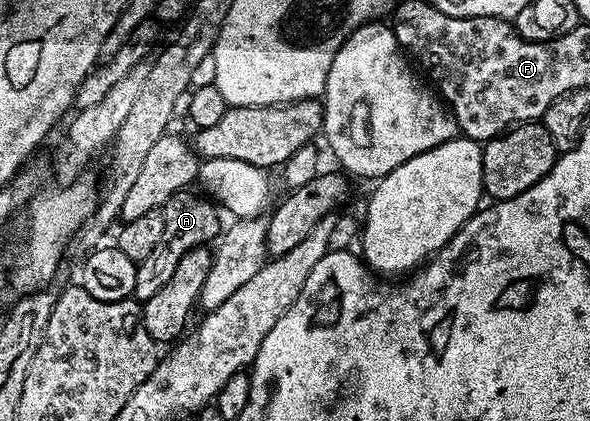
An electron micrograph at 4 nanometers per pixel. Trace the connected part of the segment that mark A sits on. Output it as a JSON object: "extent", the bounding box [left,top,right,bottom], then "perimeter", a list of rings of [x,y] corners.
{"extent":[133,190,224,302],"perimeter":[[[183,190],[168,198],[168,202],[162,205],[160,211],[164,218],[164,238],[160,246],[156,246],[156,250],[148,254],[148,258],[137,261],[136,290],[133,299],[145,302],[152,298],[152,294],[164,290],[164,286],[172,278],[172,273],[176,271],[176,266],[180,266],[180,258],[184,258],[188,250],[209,245],[219,239],[224,228],[224,223],[222,224],[221,218],[218,217],[219,209],[213,199],[202,196],[197,196],[194,190]]]}

